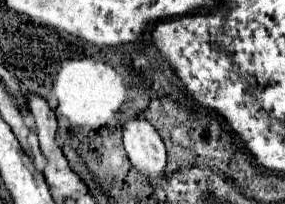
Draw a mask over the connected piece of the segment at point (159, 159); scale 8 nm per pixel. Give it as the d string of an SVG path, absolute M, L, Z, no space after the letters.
M144 117L130 119L124 125L124 147L132 167L146 177L150 185L166 175L166 147Z

